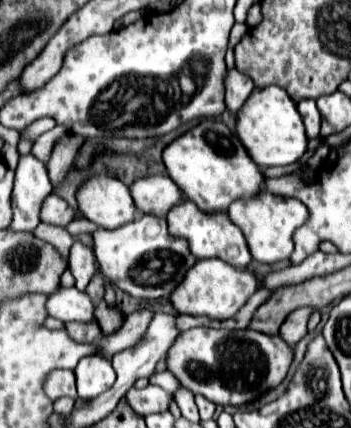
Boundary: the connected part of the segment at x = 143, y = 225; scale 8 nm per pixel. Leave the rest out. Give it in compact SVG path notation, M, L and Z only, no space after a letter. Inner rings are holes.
M142 216L130 224L124 224L118 230L104 230L98 228L94 232L94 256L98 260L98 266L102 270L102 274L114 282L120 290L128 292L134 298L144 298L144 300L156 300L156 298L164 298L170 296L174 292L174 288L178 288L178 284L184 280L186 272L196 264L194 256L190 256L190 250L186 250L186 240L178 240L168 232L166 220L158 220L156 216Z

